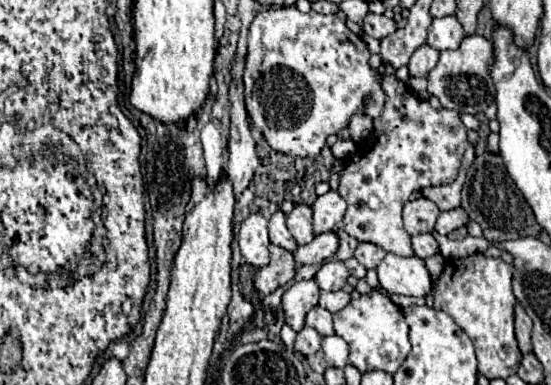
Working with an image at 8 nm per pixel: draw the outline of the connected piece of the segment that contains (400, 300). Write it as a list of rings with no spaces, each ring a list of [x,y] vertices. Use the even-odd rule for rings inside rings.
[[[382,287],[378,288],[383,294],[387,295],[397,306],[405,308],[409,305],[424,305],[425,301],[419,301],[419,298],[406,297],[404,295],[392,294]]]

